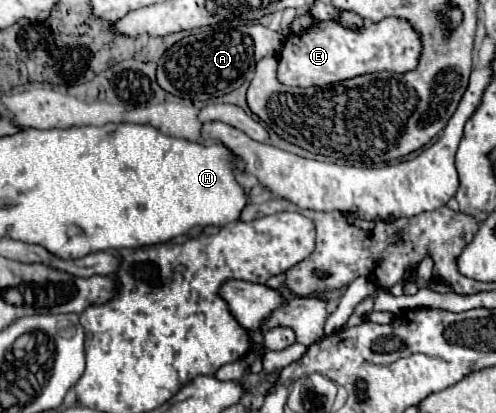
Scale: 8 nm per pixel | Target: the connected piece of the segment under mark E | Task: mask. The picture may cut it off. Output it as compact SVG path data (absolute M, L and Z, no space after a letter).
M386 18L382 22L366 22L360 30L350 30L334 20L316 22L302 34L286 38L278 56L278 80L286 86L326 86L360 74L392 70L408 72L418 66L420 36L406 20Z

